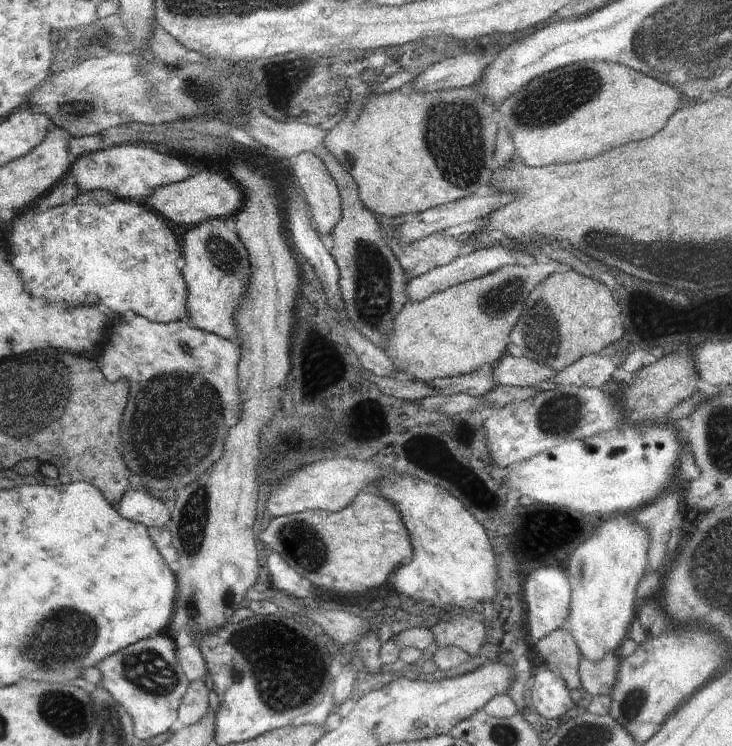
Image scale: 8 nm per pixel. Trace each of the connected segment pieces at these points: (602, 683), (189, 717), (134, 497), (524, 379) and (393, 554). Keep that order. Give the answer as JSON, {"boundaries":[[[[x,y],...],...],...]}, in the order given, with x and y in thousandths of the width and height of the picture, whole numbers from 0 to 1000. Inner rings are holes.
{"boundaries":[[[[828,875],[816,889],[810,889],[810,885],[792,877],[791,908],[794,920],[809,933],[814,933],[814,930],[833,932],[846,887],[839,875]]],[[[270,910],[257,916],[257,922],[247,933],[242,952],[242,965],[236,977],[242,979],[254,972],[270,968],[286,950],[284,922],[279,912]]],[[[198,655],[172,658],[158,682],[171,696],[201,706],[221,708],[234,696],[231,681]]],[[[694,473],[673,489],[673,507],[678,516],[701,519],[739,519],[746,517],[746,511],[751,509],[762,497],[740,491],[721,479],[702,479]]],[[[510,655],[492,658],[475,678],[459,686],[417,684],[373,693],[355,721],[361,729],[374,735],[374,740],[380,740],[385,751],[413,775],[421,775],[434,788],[464,796],[495,796],[500,791],[511,791],[533,776],[534,768],[552,748],[566,748],[561,724],[546,688],[533,672]]]]}

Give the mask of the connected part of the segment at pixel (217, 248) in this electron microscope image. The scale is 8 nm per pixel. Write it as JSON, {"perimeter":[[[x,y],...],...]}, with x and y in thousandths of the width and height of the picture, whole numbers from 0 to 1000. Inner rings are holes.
{"perimeter":[[[284,294],[260,306],[250,316],[253,354],[247,366],[255,383],[257,432],[303,453],[324,456],[318,421],[336,389],[342,355],[336,331],[317,300],[317,294]]]}

